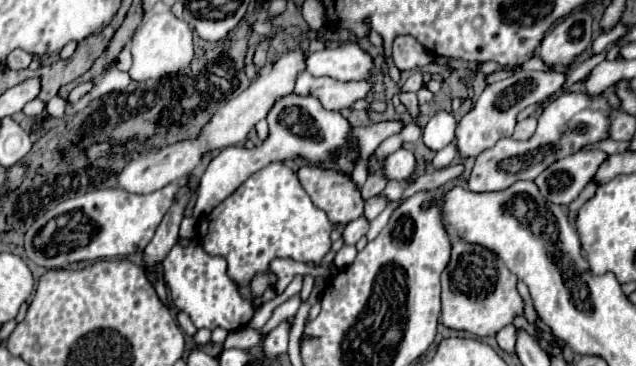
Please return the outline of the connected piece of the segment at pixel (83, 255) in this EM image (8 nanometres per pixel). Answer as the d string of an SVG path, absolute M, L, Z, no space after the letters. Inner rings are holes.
M171 182L171 184L163 186L161 190L155 190L155 192L143 194L143 196L131 196L129 192L119 192L119 188L113 188L113 190L87 192L83 196L65 200L65 202L57 204L53 210L39 216L35 220L35 224L31 224L31 228L25 232L25 252L31 262L35 262L37 266L43 266L43 268L65 268L67 264L81 262L81 260L115 258L115 256L129 256L129 254L141 252L151 242L165 212L175 202L175 194L179 192L179 188L181 188L179 182ZM63 212L83 212L85 218L79 220L77 226L67 224L65 230L63 230L63 226L59 226L59 230L55 230L53 238L63 238L65 242L69 242L69 240L83 240L83 242L77 244L77 248L67 254L57 254L57 256L47 258L41 250L35 248L35 238L41 234L41 230L45 228L49 218L53 220Z

